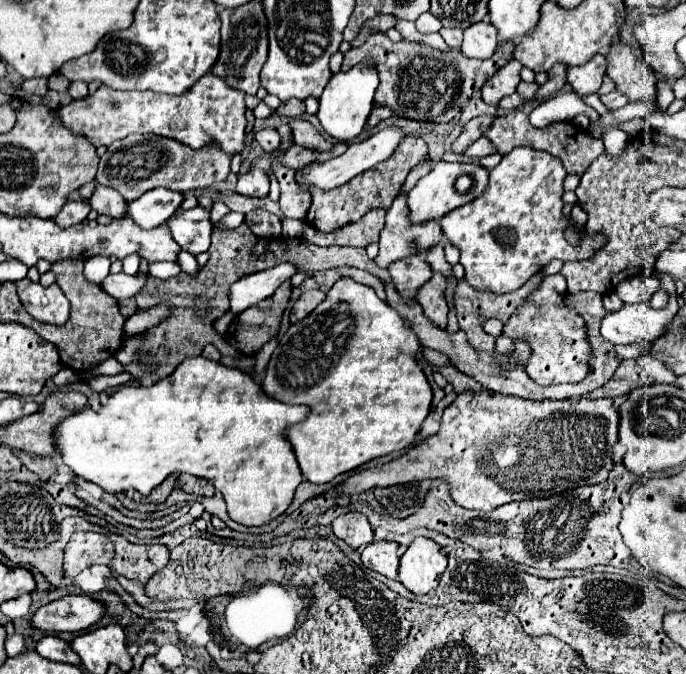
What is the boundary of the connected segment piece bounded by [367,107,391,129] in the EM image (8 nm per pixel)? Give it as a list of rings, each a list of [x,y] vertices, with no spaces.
[[[375,107],[375,109],[371,111],[371,115],[369,115],[367,127],[371,129],[371,127],[375,127],[379,121],[383,121],[383,119],[389,119],[389,117],[391,117],[391,109],[387,109],[387,107]]]

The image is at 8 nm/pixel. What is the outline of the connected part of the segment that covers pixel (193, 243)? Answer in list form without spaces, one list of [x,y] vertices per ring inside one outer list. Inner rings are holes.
[[[195,207],[189,211],[177,211],[167,221],[167,227],[171,229],[173,239],[179,243],[179,247],[191,255],[199,255],[209,249],[213,233],[209,209]]]

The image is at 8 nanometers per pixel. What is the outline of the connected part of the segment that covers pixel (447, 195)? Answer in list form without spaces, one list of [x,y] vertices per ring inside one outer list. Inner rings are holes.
[[[437,163],[435,169],[421,177],[417,181],[417,185],[409,191],[407,195],[407,207],[409,207],[409,221],[411,223],[425,223],[429,219],[441,219],[443,215],[451,213],[455,207],[461,207],[469,201],[473,201],[477,195],[483,193],[483,189],[487,187],[487,179],[489,179],[489,171],[483,169],[481,165],[471,165],[471,163]],[[461,175],[469,175],[471,177],[471,187],[467,193],[457,193],[455,191],[455,179]]]

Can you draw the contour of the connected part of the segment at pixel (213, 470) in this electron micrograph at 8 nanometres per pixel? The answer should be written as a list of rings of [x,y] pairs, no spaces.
[[[189,357],[153,387],[121,387],[97,411],[85,407],[63,419],[55,431],[55,447],[63,465],[67,465],[77,479],[91,481],[115,495],[127,493],[129,489],[149,495],[173,473],[205,477],[221,491],[233,521],[259,527],[287,511],[297,485],[303,481],[295,453],[283,437],[283,431],[303,421],[307,413],[309,409],[305,405],[285,405],[269,399],[249,375],[237,369],[223,367],[205,357]]]

